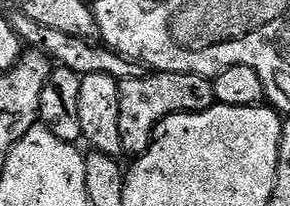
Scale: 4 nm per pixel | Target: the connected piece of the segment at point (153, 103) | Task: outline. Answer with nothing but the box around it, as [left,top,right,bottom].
[119,72,217,159]

